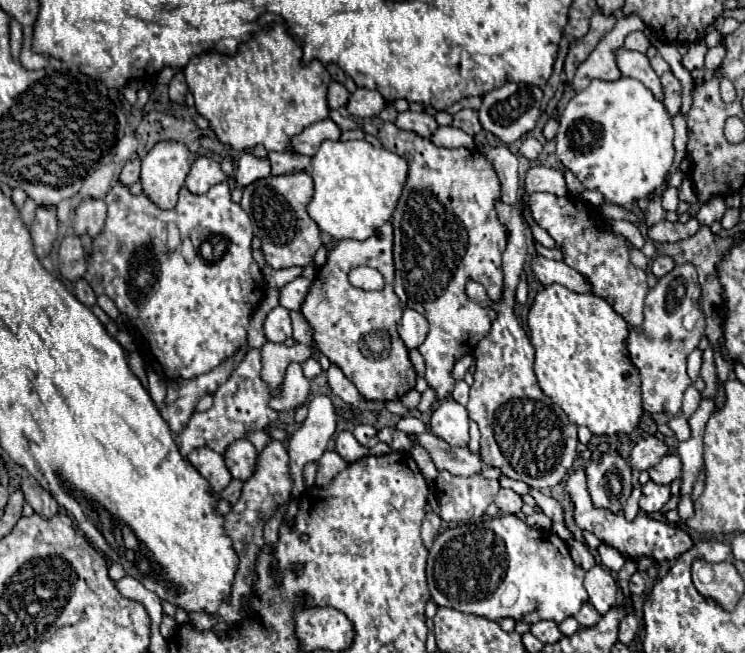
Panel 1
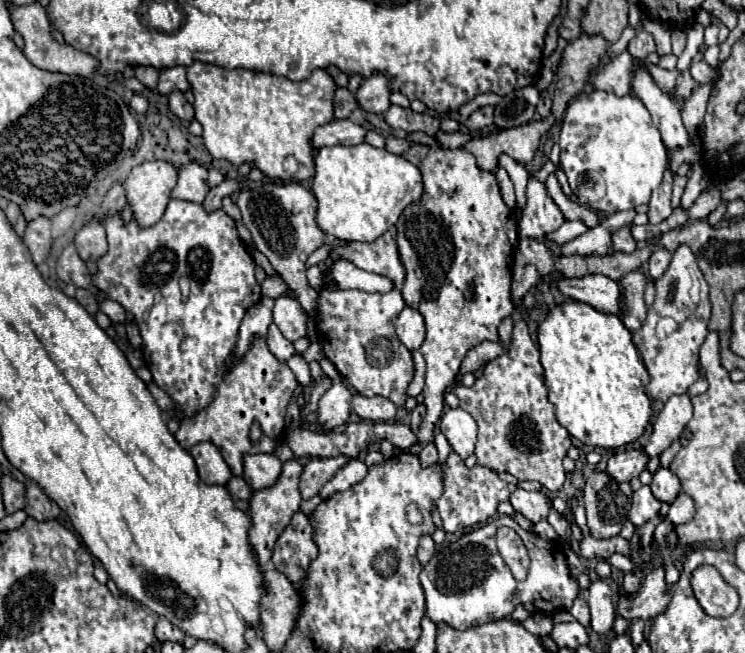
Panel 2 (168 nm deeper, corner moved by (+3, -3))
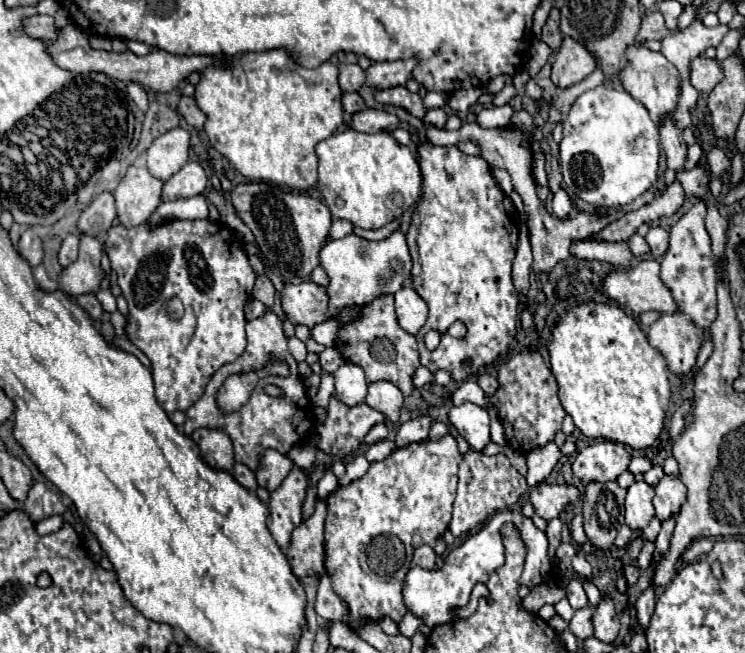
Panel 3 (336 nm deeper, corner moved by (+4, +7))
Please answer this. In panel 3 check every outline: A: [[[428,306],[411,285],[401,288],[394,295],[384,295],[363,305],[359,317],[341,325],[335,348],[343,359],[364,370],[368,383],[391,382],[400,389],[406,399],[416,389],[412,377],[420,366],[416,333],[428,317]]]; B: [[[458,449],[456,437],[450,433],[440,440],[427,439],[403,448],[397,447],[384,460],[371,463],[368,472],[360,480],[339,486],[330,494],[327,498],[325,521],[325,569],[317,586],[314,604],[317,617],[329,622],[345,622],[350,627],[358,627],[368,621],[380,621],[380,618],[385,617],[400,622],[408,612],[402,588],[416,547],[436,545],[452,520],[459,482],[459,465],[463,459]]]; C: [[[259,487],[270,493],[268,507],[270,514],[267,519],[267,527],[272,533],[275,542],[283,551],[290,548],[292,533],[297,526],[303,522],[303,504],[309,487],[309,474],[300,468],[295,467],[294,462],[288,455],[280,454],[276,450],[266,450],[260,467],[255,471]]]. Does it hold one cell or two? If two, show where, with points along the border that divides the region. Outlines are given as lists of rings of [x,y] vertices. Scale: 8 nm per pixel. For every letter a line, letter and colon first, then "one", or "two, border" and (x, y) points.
A: two, border (393, 295), (397, 323), (414, 335)
B: two, border (324, 574), (329, 578), (331, 588), (347, 604), (349, 624)
C: two, border (294, 466), (282, 480), (270, 493)

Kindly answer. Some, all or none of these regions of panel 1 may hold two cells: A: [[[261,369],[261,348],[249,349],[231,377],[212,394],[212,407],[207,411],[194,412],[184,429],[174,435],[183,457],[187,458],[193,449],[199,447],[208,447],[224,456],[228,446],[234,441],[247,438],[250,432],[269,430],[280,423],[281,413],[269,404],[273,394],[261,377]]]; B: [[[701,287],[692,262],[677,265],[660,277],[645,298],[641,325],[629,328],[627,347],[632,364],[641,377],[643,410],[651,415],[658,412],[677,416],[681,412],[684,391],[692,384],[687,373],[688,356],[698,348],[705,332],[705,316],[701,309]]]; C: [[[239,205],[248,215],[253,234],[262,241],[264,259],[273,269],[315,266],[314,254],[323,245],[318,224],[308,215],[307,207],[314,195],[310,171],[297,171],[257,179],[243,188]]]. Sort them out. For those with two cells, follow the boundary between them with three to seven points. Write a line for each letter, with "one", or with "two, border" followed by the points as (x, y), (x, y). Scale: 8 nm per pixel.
A: one
B: one
C: one

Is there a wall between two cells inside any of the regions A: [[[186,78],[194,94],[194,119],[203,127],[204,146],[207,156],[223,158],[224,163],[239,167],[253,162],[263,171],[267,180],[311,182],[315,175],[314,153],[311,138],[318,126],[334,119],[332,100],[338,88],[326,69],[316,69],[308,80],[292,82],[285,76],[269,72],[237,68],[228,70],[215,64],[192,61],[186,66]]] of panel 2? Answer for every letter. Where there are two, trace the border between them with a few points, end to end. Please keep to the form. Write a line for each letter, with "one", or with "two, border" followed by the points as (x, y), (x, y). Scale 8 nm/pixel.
A: one

